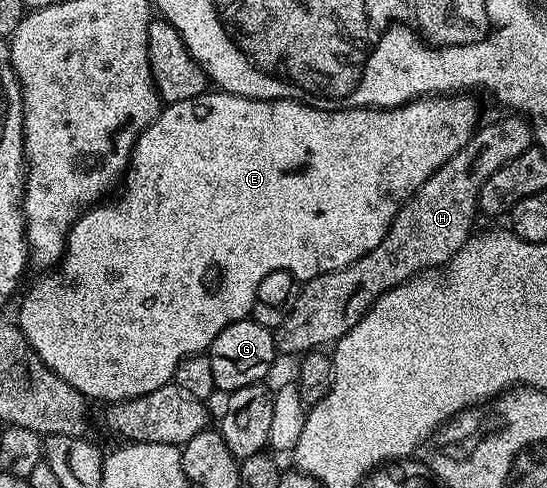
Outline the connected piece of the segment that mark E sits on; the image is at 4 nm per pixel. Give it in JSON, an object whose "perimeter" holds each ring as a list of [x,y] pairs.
{"perimeter":[[[211,89],[197,97],[189,97],[189,101],[166,104],[135,142],[123,196],[112,203],[104,202],[84,211],[67,234],[62,259],[54,269],[40,274],[43,276],[32,285],[17,314],[23,336],[37,357],[41,357],[57,377],[69,381],[73,389],[90,393],[91,383],[111,383],[107,391],[115,391],[115,383],[135,383],[135,387],[123,387],[123,391],[148,395],[155,386],[153,381],[174,380],[175,370],[182,359],[206,352],[221,329],[238,319],[248,318],[260,298],[263,279],[269,278],[274,271],[288,271],[298,281],[306,281],[353,265],[353,261],[377,249],[396,213],[414,191],[425,185],[427,178],[441,169],[441,165],[445,165],[445,161],[449,161],[449,157],[453,157],[453,153],[471,139],[480,122],[479,107],[467,95],[470,94],[440,93],[413,99],[401,107],[345,107],[342,111],[326,111],[292,98],[250,99]]]}

